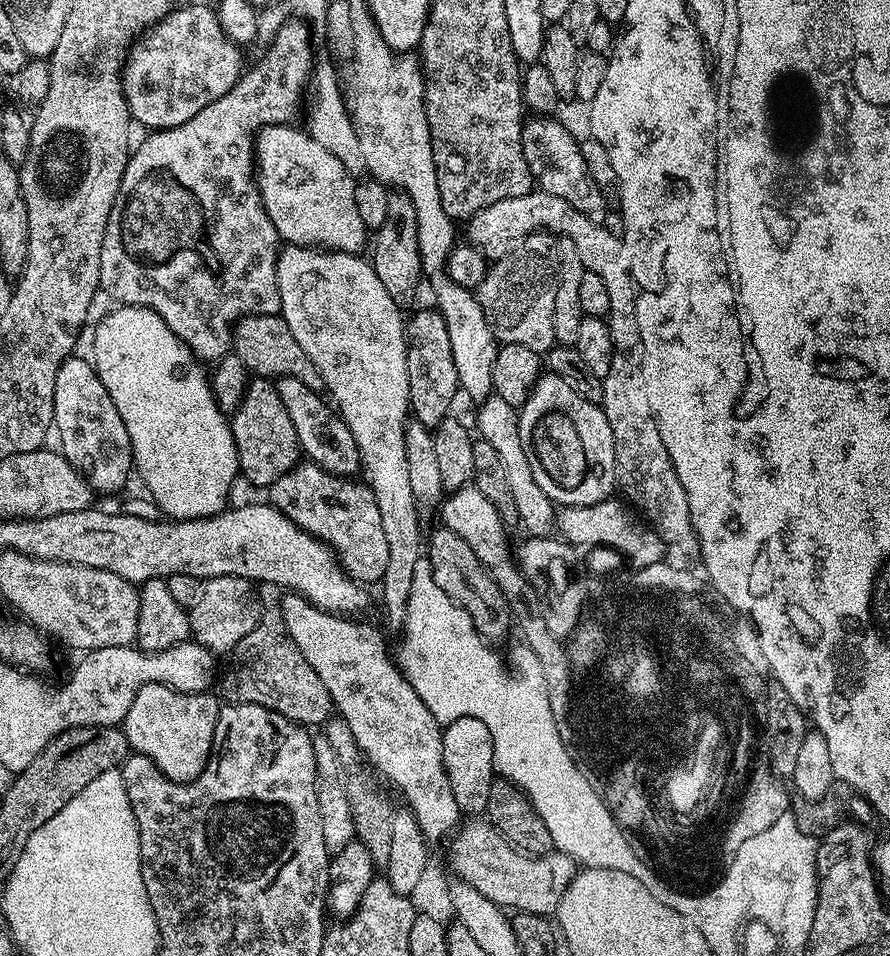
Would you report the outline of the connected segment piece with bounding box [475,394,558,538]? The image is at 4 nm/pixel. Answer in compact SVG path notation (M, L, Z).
M494 394L479 405L480 413L476 416L476 428L479 439L490 442L494 451L502 461L502 470L506 470L506 482L510 482L510 495L514 498L514 506L518 506L519 527L528 531L532 538L544 538L548 532L557 527L558 508L551 498L534 482L534 470L530 470L530 462L526 458L526 450L522 450L522 438L518 434L520 414L517 408L510 406L510 402L502 402Z

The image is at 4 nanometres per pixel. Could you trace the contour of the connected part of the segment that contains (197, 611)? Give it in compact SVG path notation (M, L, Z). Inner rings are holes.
M229 574L215 576L213 580L204 581L202 598L198 606L190 610L192 622L191 639L197 644L206 646L214 654L231 653L232 649L258 626L262 615L262 605L257 592L257 585L250 580L244 580L241 576Z

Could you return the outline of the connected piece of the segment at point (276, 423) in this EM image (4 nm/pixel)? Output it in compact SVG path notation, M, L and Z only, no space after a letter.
M249 379L242 402L231 413L230 423L237 447L239 475L245 476L254 487L267 489L301 463L302 453L294 422L290 422L290 414L286 414L286 406L282 406L282 398L278 398L278 390L271 379Z

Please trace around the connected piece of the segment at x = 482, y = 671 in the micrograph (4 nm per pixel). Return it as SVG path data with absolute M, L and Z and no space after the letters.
M421 558L414 565L414 582L410 582L408 613L402 631L404 641L400 644L398 667L404 673L405 679L418 692L418 696L439 725L449 724L458 718L478 718L478 722L486 722L486 730L490 730L492 735L495 771L527 796L538 818L546 822L546 830L550 830L553 845L584 868L610 867L611 870L630 870L635 876L642 878L644 885L656 892L659 901L667 906L677 907L678 901L673 892L662 890L650 866L638 862L628 852L629 845L623 840L621 831L612 827L605 808L596 803L593 781L587 780L580 773L583 772L581 765L576 763L562 732L560 736L561 725L551 712L550 698L547 696L546 674L534 650L525 642L514 645L512 669L507 672L499 654L492 649L495 647L477 634L472 619L438 587L438 582L434 582L432 567L427 558Z

